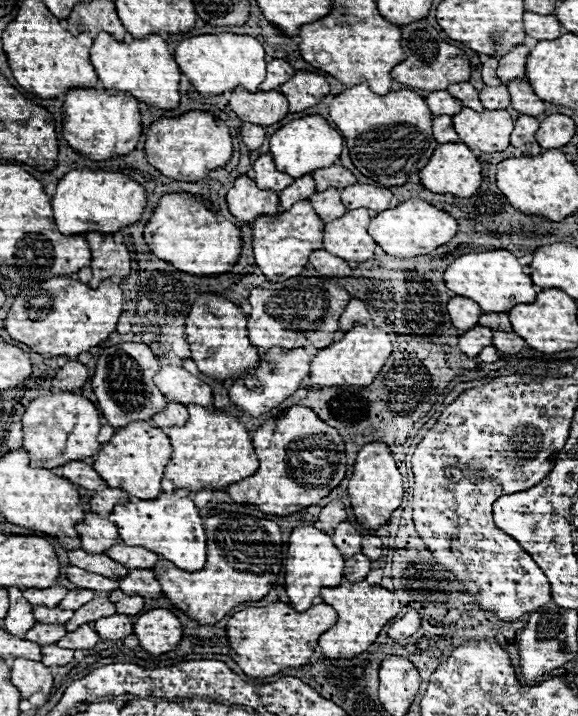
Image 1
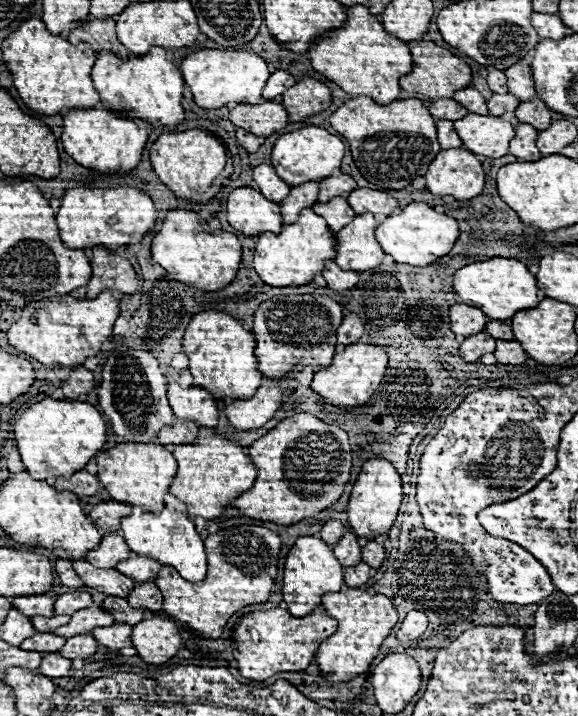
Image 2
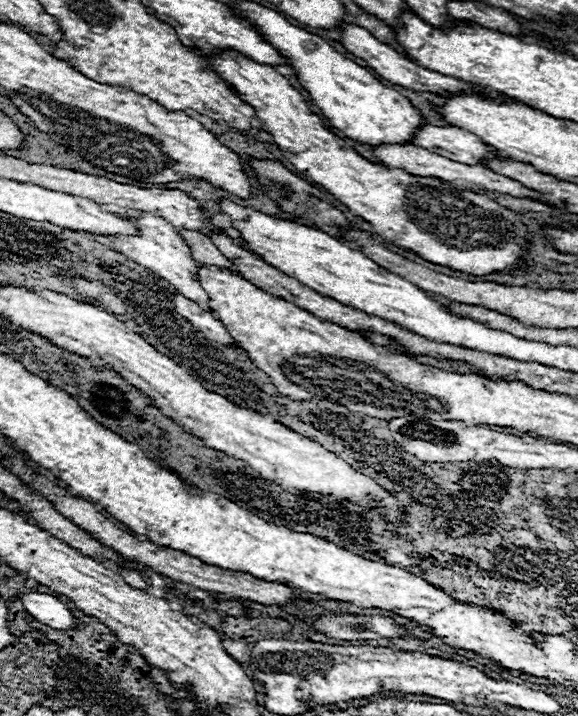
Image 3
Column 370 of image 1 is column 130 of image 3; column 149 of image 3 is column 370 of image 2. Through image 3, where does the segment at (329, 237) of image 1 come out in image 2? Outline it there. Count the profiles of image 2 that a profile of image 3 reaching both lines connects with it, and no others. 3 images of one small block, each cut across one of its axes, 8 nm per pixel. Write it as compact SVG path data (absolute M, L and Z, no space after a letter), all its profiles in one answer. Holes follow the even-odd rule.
M372 214L354 216L350 224L336 234L336 258L334 262L340 268L364 272L378 266L384 258L380 244L374 238L376 220Z

